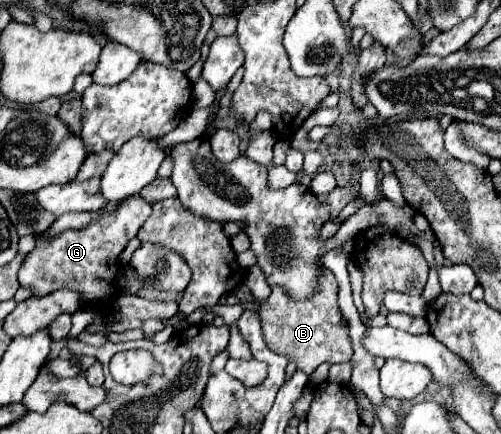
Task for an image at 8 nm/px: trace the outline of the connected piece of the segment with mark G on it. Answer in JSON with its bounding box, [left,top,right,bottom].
[20,194,152,304]

